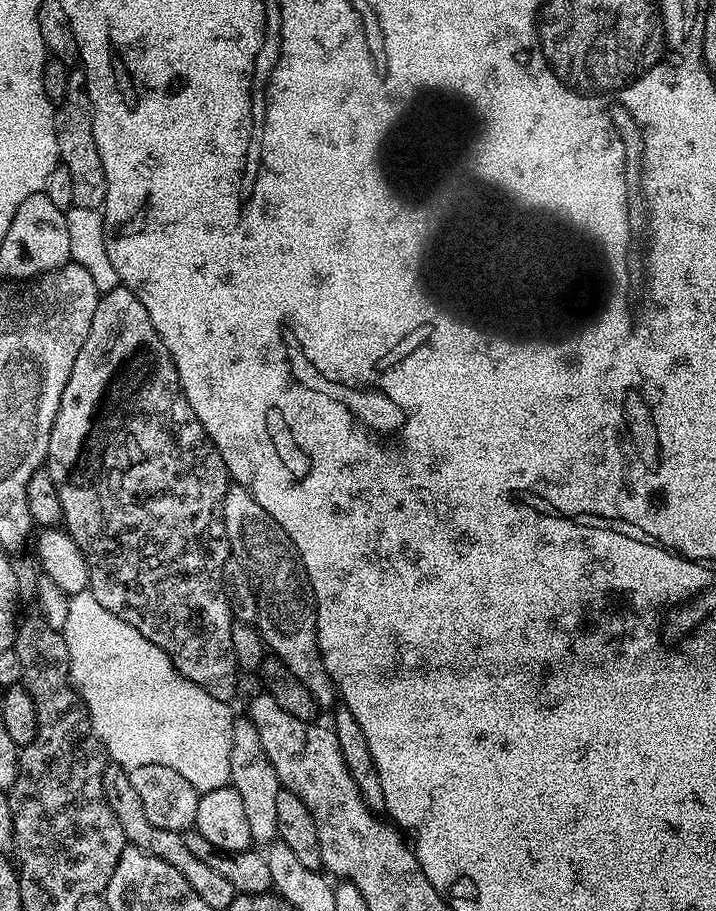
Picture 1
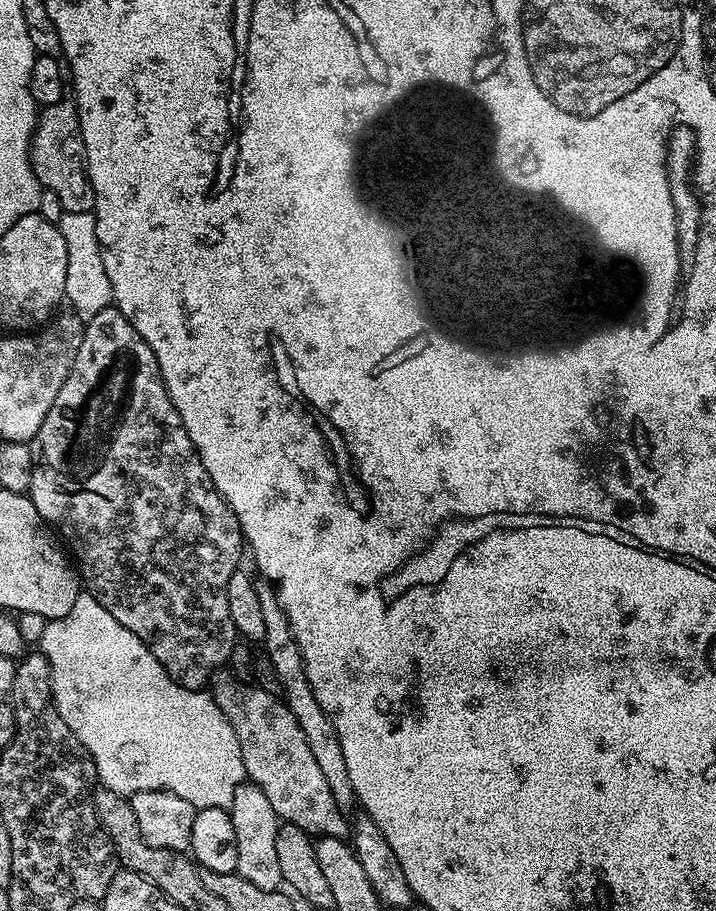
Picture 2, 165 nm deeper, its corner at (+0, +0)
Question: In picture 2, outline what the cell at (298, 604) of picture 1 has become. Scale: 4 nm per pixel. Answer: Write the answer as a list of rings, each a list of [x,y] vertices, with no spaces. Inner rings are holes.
[[[257,587],[257,594],[262,604],[263,621],[266,624],[262,648],[268,653],[270,662],[274,662],[274,670],[280,679],[282,699],[287,704],[290,714],[294,714],[298,726],[302,726],[302,734],[306,736],[306,742],[310,742],[310,751],[314,754],[318,766],[321,767],[326,782],[330,782],[334,802],[338,802],[341,810],[349,810],[348,808],[352,807],[355,809],[358,803],[354,790],[350,786],[350,774],[346,774],[346,758],[342,758],[342,746],[338,742],[338,734],[328,720],[327,714],[322,710],[322,706],[318,706],[318,698],[314,698],[314,690],[304,673],[302,654],[296,645],[290,622],[284,611],[280,609],[280,604],[276,601],[276,593],[271,587]]]

